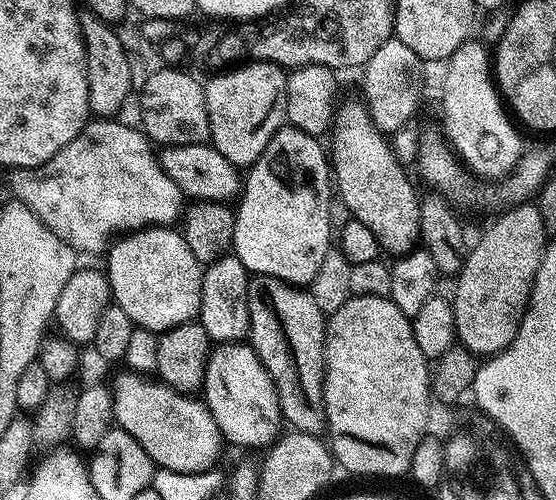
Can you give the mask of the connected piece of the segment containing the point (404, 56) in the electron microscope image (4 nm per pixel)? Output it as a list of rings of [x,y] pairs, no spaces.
[[[392,36],[373,56],[366,66],[362,67],[363,98],[367,108],[367,115],[371,122],[384,135],[391,136],[394,130],[399,130],[415,114],[419,106],[419,89],[423,86],[423,59],[409,48],[409,44],[401,44],[401,40]]]

